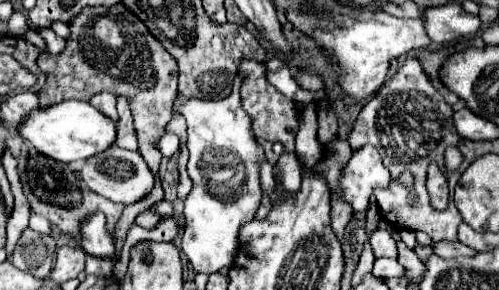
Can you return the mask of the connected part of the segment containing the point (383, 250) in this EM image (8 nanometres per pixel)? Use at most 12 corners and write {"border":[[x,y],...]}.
{"border":[[373,233],[375,258],[398,257],[391,235]]}

